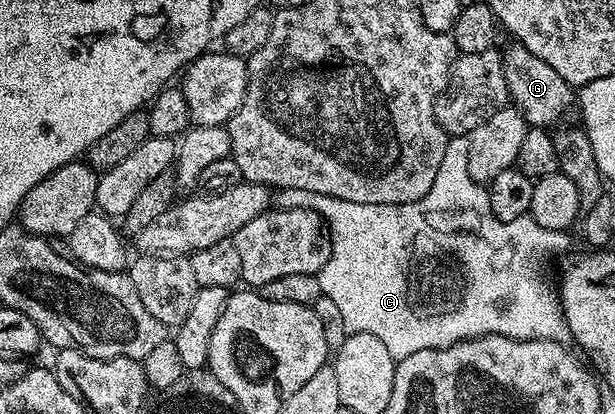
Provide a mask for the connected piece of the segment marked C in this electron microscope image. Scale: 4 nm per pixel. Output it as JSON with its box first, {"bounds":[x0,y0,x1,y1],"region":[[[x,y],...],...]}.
{"bounds":[275,137,569,360],"region":[[[450,137],[447,150],[443,152],[443,160],[439,163],[439,172],[435,172],[435,182],[431,184],[431,188],[425,196],[407,204],[355,204],[351,200],[339,200],[335,196],[325,196],[319,192],[307,192],[306,190],[281,190],[278,198],[276,195],[275,202],[278,207],[301,206],[305,210],[313,210],[320,218],[324,218],[331,240],[331,256],[327,260],[327,264],[323,264],[323,268],[316,275],[321,293],[339,307],[346,335],[379,336],[379,340],[383,340],[387,352],[391,352],[391,356],[395,360],[411,356],[411,352],[437,350],[440,346],[449,346],[452,342],[480,337],[486,333],[502,334],[508,338],[522,338],[523,340],[550,338],[552,342],[559,343],[564,343],[569,338],[569,329],[558,299],[554,295],[552,298],[541,287],[540,280],[533,278],[531,271],[525,270],[525,258],[531,257],[533,253],[541,254],[544,250],[551,249],[559,238],[558,231],[539,228],[539,224],[535,224],[535,220],[528,216],[516,218],[510,222],[500,222],[491,212],[488,189],[482,183],[471,180],[471,174],[467,172],[468,151],[468,137]]]}

